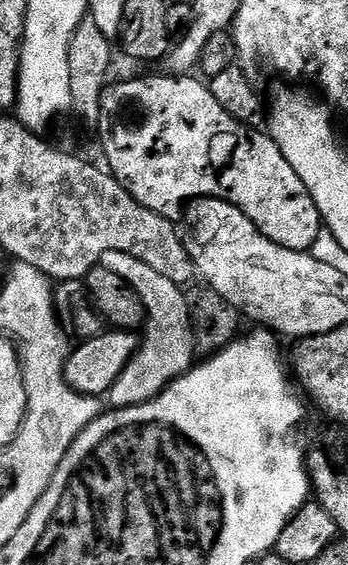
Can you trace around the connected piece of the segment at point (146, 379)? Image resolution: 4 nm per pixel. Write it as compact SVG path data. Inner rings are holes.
M105 252L105 256L101 256L99 265L117 275L135 291L142 313L145 315L145 325L142 327L143 338L141 334L141 341L135 354L105 395L106 401L111 401L110 405L120 410L156 398L174 378L181 377L191 369L196 361L195 338L191 335L193 323L191 314L187 311L184 291L177 284L173 284L173 280L165 280L161 272L153 272L149 264L125 252Z

